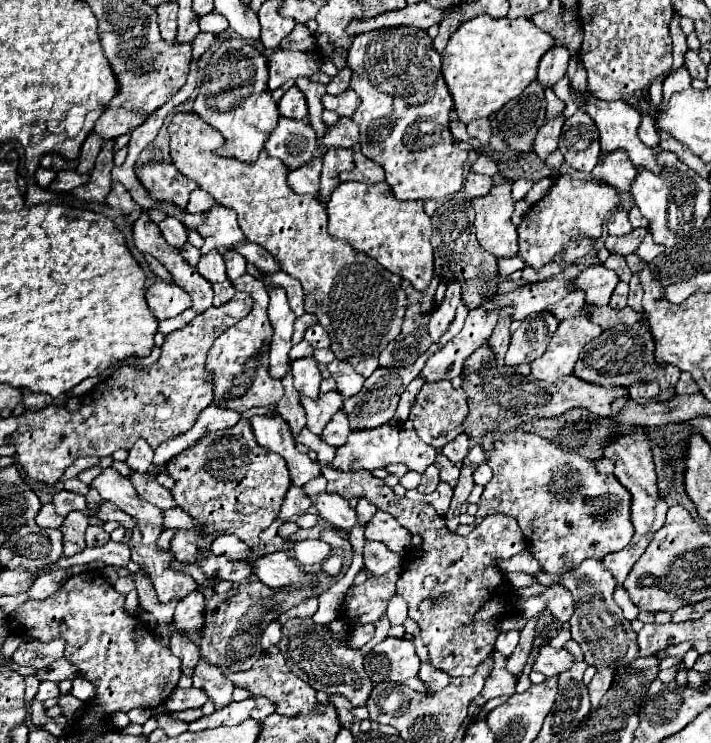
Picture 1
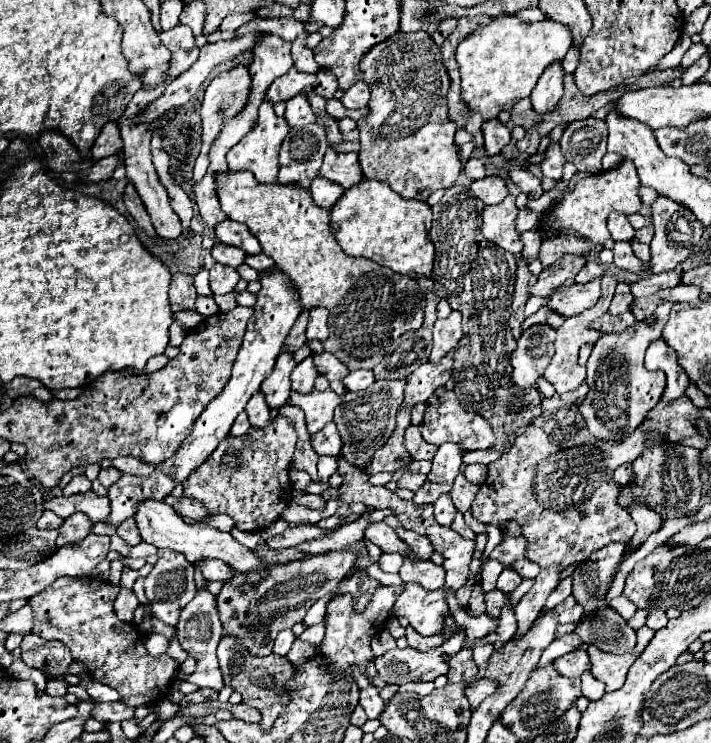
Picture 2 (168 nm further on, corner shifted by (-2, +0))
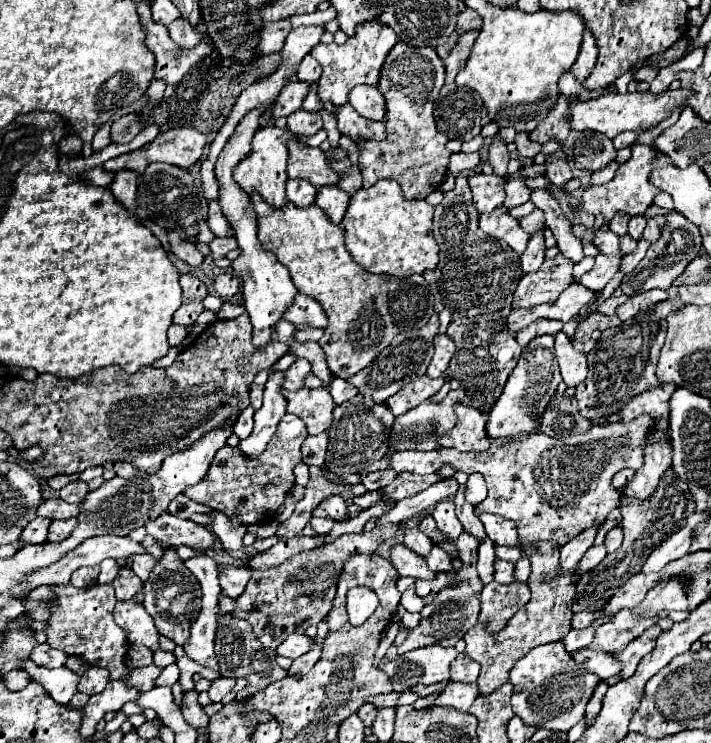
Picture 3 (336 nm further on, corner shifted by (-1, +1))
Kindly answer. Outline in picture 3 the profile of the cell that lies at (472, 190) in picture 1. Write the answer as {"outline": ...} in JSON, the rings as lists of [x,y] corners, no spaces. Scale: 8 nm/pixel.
{"outline":[[[470,173],[468,183],[472,189],[474,205],[480,213],[490,213],[500,207],[506,199],[504,185],[506,179],[500,175],[484,175],[484,173]]]}

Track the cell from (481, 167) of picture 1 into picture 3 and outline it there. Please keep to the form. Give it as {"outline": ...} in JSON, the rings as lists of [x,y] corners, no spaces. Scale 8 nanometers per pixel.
{"outline":[[[454,153],[450,157],[450,171],[452,173],[462,173],[462,171],[472,171],[480,165],[478,153]]]}

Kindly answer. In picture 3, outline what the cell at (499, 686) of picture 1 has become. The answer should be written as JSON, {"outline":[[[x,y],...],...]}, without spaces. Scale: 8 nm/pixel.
{"outline":[[[448,683],[448,687],[440,693],[434,705],[450,705],[458,711],[468,711],[478,695],[480,691],[476,683]]]}

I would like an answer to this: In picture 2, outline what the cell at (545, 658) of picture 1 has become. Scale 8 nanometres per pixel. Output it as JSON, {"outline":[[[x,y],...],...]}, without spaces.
{"outline":[[[579,648],[571,654],[565,654],[561,658],[557,658],[553,664],[557,664],[557,672],[561,672],[563,676],[581,676],[583,672],[591,670],[591,658],[587,654],[585,648]]]}

